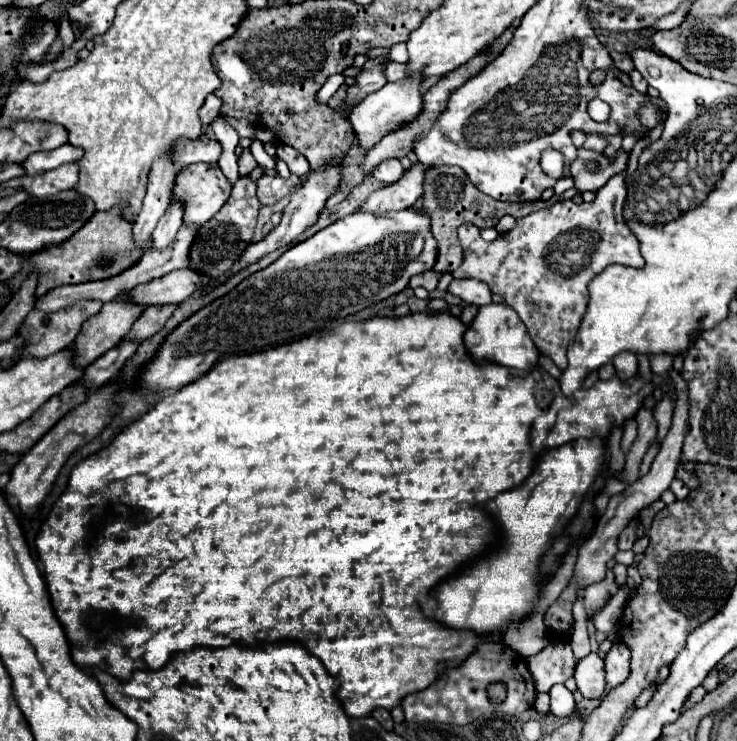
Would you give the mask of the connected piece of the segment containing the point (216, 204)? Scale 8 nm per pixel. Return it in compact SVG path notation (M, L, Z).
M190 164L182 168L172 188L172 200L180 202L184 208L182 224L190 228L200 228L202 224L206 224L222 208L228 196L230 196L230 182L226 180L218 164Z

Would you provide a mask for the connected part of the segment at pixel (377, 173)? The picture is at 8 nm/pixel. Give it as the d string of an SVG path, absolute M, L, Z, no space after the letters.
M398 158L382 160L382 162L372 170L372 176L378 178L380 182L386 182L386 184L394 184L396 180L400 180L402 174L404 174L404 168L402 168L402 164L400 164Z

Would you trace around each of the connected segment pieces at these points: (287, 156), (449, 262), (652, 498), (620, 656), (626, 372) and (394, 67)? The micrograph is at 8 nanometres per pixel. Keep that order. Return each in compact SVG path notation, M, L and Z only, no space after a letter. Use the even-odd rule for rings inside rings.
M278 144L276 148L276 158L278 160L284 160L290 168L292 174L296 176L306 176L310 172L308 168L308 162L304 160L304 156L300 156L300 152L296 152L292 146L286 146L286 144Z
M432 166L426 168L424 172L424 194L422 194L422 212L430 218L430 232L438 242L438 256L434 264L434 272L444 274L444 272L454 272L462 264L462 248L458 242L458 228L462 224L474 224L478 228L490 228L494 226L504 214L510 214L514 218L524 218L530 212L542 210L556 204L556 200L548 202L522 202L522 204L508 204L508 202L498 202L480 192L460 168L456 166Z
M670 372L672 378L674 378L674 386L676 386L676 408L674 408L674 418L672 418L672 428L666 436L666 440L662 442L662 448L658 452L658 456L654 458L652 462L652 468L646 476L642 476L640 480L636 480L634 484L630 484L624 492L616 494L610 498L610 504L604 512L604 516L598 518L596 526L594 526L594 532L592 536L580 546L578 550L578 562L576 562L576 568L574 568L574 578L570 582L570 586L560 594L560 598L546 610L546 616L544 616L544 622L546 622L546 628L554 634L554 632L562 632L564 630L564 624L568 626L566 630L572 630L572 604L576 600L576 590L578 588L584 588L588 584L596 584L596 582L602 582L606 578L606 564L608 560L612 560L618 552L618 536L620 532L628 526L628 522L638 516L646 506L650 506L652 502L656 502L662 492L666 492L670 488L670 482L674 480L674 474L676 474L676 466L680 462L680 456L682 456L682 444L684 444L684 438L688 434L688 408L690 408L690 400L688 400L688 394L686 394L686 384L682 382L682 378L676 374L676 372Z
M616 642L612 646L612 650L606 654L604 662L606 662L606 682L610 686L618 686L628 678L628 674L630 674L630 652L628 652L628 648L624 648L624 644Z
M622 352L620 356L614 356L612 360L614 368L616 368L616 374L620 376L622 382L634 378L638 374L638 362L636 362L636 356L632 356L630 352Z
M386 62L384 64L384 76L388 82L396 82L396 80L402 80L406 78L406 72L404 72L404 64L396 64L396 62Z

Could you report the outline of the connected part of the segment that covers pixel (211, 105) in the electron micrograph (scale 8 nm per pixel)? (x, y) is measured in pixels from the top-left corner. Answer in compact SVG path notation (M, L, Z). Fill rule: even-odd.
M210 94L210 96L206 98L206 102L202 104L200 114L198 114L202 126L210 126L210 122L220 114L220 106L222 106L222 102L220 102L214 94Z

